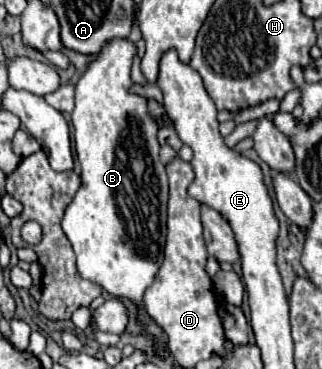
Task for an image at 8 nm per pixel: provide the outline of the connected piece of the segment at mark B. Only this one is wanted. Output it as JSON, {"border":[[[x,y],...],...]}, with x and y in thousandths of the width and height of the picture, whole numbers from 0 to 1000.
{"border":[[[354,100],[317,122],[311,144],[273,171],[236,225],[224,339],[236,420],[255,453],[255,501],[199,577],[193,621],[230,669],[236,724],[261,756],[304,767],[342,799],[441,821],[441,799],[478,762],[478,745],[509,702],[522,480],[509,447],[497,442],[497,393],[484,377],[491,339],[460,301],[460,274],[429,252],[404,252],[404,182],[416,154],[422,122],[404,106]]]}

